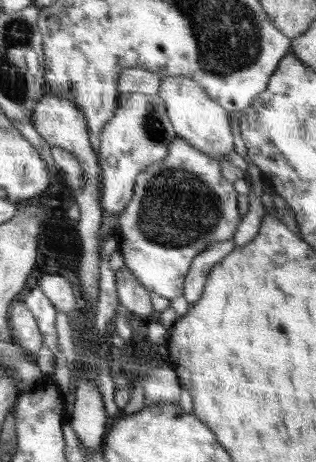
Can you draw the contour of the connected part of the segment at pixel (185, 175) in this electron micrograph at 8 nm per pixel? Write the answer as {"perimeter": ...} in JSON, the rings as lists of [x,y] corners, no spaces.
{"perimeter":[[[176,137],[169,144],[166,157],[150,164],[135,178],[133,196],[118,216],[121,238],[119,248],[125,266],[149,292],[168,299],[182,297],[184,278],[193,258],[207,245],[233,238],[242,219],[237,199],[238,194],[233,184],[222,177],[221,161],[193,148],[181,137]]]}

